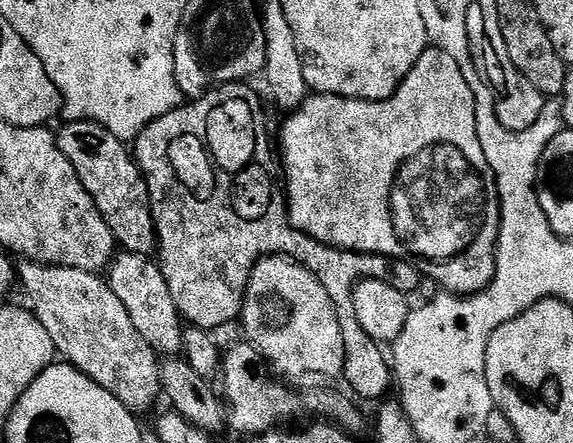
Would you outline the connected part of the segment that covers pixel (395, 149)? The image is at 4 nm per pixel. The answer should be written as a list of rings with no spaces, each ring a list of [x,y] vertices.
[[[435,47],[424,50],[424,54],[414,63],[412,70],[406,75],[404,84],[396,90],[394,97],[387,97],[385,101],[355,101],[349,97],[329,97],[327,95],[309,95],[304,98],[299,109],[289,112],[284,121],[284,130],[280,133],[280,149],[284,152],[284,177],[288,180],[286,185],[286,200],[288,202],[288,218],[292,221],[292,226],[300,229],[306,235],[310,235],[314,240],[320,241],[323,245],[330,245],[334,249],[342,249],[349,253],[375,253],[377,257],[397,259],[404,257],[405,250],[402,242],[395,235],[394,223],[391,217],[391,193],[393,171],[399,171],[400,165],[413,155],[416,149],[420,149],[427,144],[432,137],[452,137],[458,139],[464,147],[468,147],[474,155],[476,149],[482,149],[482,143],[478,143],[478,135],[475,128],[460,128],[460,89],[462,90],[462,78],[458,63],[451,55],[446,55],[446,51]]]

